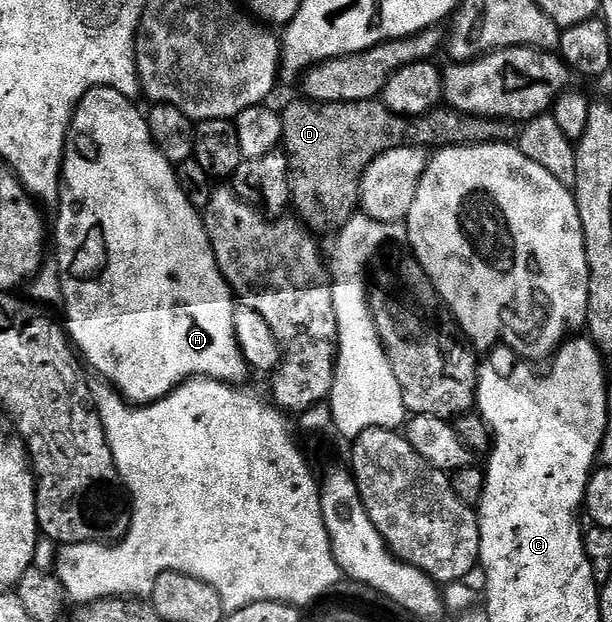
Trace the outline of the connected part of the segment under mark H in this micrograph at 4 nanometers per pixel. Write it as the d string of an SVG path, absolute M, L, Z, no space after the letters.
M92 88L84 98L77 104L73 110L73 120L69 124L69 136L65 140L65 161L61 163L61 195L55 205L55 211L57 211L57 261L55 261L55 267L61 277L61 300L63 305L65 304L65 316L69 319L67 323L67 335L75 345L76 351L80 353L82 357L85 356L89 359L89 364L93 368L97 368L97 372L104 378L112 387L116 388L122 396L125 397L128 403L134 406L140 406L142 404L153 404L157 400L161 400L165 396L169 395L178 388L180 384L185 383L186 380L194 378L208 378L210 380L222 380L225 384L232 384L234 386L244 385L245 370L247 371L247 363L245 357L242 355L242 350L237 340L236 330L236 318L238 305L235 303L235 297L232 290L229 289L229 283L223 278L223 274L219 270L219 266L215 262L215 254L213 253L213 247L209 241L209 235L205 229L205 222L200 211L197 212L193 209L193 204L189 201L187 193L181 189L181 184L177 181L178 169L167 158L163 158L163 154L159 149L153 145L153 139L151 138L151 130L149 129L149 122L144 111L140 112L137 109L138 105L134 101L128 100L123 94L119 94L114 88Z

